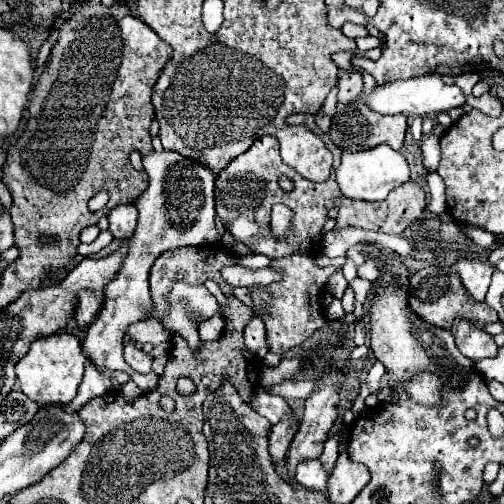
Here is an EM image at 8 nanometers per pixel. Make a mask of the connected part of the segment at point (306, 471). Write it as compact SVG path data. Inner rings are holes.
M309 459L309 461L301 461L301 465L297 465L295 481L305 489L325 491L329 475L323 471L319 459Z

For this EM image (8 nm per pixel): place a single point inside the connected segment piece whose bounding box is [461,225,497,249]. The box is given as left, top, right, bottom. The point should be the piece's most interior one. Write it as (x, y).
(486, 240)

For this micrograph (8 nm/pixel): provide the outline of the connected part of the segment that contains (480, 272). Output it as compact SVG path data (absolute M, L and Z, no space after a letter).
M469 257L469 259L457 261L457 275L463 287L467 289L467 293L471 293L475 301L485 301L485 295L491 283L491 273L493 273L493 267L483 259Z

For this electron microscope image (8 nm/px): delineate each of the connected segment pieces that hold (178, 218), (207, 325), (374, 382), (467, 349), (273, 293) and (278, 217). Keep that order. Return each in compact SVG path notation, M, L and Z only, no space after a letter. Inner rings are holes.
M153 151L151 155L143 157L143 169L149 175L149 189L135 201L135 207L139 211L137 229L131 237L129 251L121 269L117 271L117 277L113 277L113 281L109 281L109 285L105 287L103 309L99 317L91 323L81 343L81 349L97 369L126 371L147 392L157 387L159 376L154 371L141 374L129 369L123 359L123 337L131 323L145 321L153 311L153 301L149 293L151 265L163 251L213 243L219 241L221 235L215 229L215 177L207 167L173 151Z
M215 313L209 321L205 321L201 327L199 327L199 335L203 341L211 341L211 339L217 339L219 333L223 331L223 319L219 317L219 313Z
M375 361L375 365L371 367L371 371L369 371L369 375L367 375L367 385L369 385L369 393L371 393L371 395L377 395L377 385L379 385L379 381L381 381L383 373L385 373L385 369L383 369L381 361Z
M459 321L455 343L457 343L457 349L471 361L479 361L479 359L497 355L497 345L493 337L487 331L473 327L469 321Z
M289 255L281 259L273 259L271 263L273 269L283 271L283 279L279 283L271 283L267 287L253 287L253 301L257 307L263 307L269 311L269 315L261 315L267 327L267 345L269 351L283 355L289 349L301 345L307 337L311 337L317 329L325 325L323 309L317 303L317 295L321 289L325 289L327 277L335 271L335 267L325 267L321 269L315 265L311 257L301 257L301 255Z
M281 203L273 205L271 231L273 231L275 237L283 237L283 235L289 231L289 227L291 227L291 215L293 215L293 213L291 213L289 209L285 209L285 205L281 205Z

